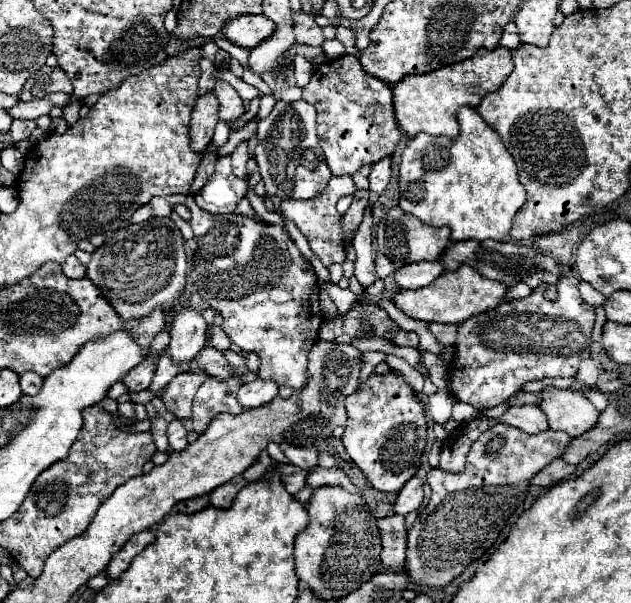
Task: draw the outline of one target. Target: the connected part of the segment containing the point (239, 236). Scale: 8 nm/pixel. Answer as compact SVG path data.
M156 196L152 202L146 202L140 206L130 222L144 222L154 216L170 216L170 204L184 204L192 212L192 228L194 238L198 242L198 248L194 252L196 272L198 272L198 292L200 296L224 316L222 328L226 330L232 344L236 344L244 352L256 352L260 356L260 378L274 380L280 388L282 398L290 398L296 390L300 390L308 378L306 374L306 356L310 348L318 340L320 324L322 324L322 312L318 304L318 282L314 272L306 272L304 266L308 260L298 252L296 244L292 242L290 234L282 226L272 226L264 222L254 222L252 218L240 216L240 214L208 214L206 210L200 210L192 196Z

